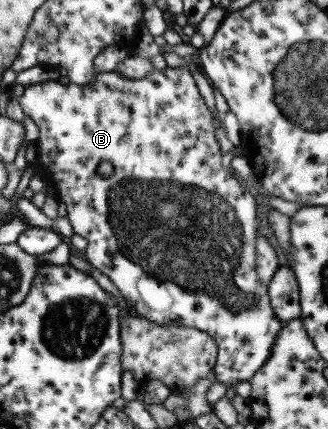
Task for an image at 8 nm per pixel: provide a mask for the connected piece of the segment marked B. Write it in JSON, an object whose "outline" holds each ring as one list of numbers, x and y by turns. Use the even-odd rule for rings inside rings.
{"outline":[[165,67,164,70,153,70,145,78,125,78,122,74,107,72,100,74,93,83,78,85,70,82,67,85,59,81,47,81,36,85,29,85,19,98,20,106,25,115,29,115,40,128,40,137,31,143,36,149,36,159,28,164,36,169,36,174,43,179,46,185,56,191,56,199,63,201,68,210,68,220,73,232,87,238,88,250,86,259,101,273,108,276,122,297,128,303,129,309,137,316,145,317,159,324,180,324,191,326,209,333,218,342,218,361,215,363,212,374,225,387,234,387,239,382,250,382,271,357,272,345,283,328,279,318,275,317,270,307,268,287,260,281,258,273,258,245,259,238,263,237,263,218,257,214,257,200,249,188,243,188,233,171,223,167,223,150,217,140,215,122,211,110,207,108,203,96,199,94,199,86,187,67],[107,160,115,166,115,174,111,178,99,176,97,167]]}

